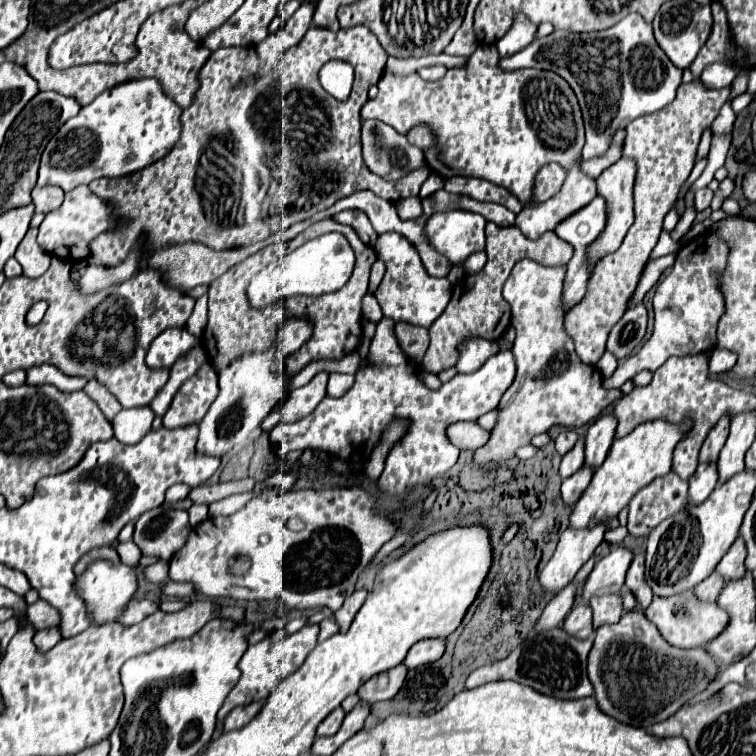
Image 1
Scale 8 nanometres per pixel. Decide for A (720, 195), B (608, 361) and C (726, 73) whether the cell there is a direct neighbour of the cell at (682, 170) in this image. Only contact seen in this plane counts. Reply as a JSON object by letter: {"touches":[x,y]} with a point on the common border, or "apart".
{"A":"apart","B":{"touches":[600,356]},"C":{"touches":[720,63]}}

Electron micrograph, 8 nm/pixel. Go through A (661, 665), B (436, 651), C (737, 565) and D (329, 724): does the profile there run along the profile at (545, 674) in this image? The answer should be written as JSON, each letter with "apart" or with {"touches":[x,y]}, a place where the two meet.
{"A":{"touches":[586,667]},"B":"apart","C":"apart","D":"apart"}

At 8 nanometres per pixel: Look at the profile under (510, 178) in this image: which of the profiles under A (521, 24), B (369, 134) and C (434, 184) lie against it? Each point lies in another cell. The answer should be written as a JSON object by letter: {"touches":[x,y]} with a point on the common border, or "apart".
{"A":{"touches":[497,51]},"B":{"touches":[386,123]},"C":{"touches":[438,174]}}

